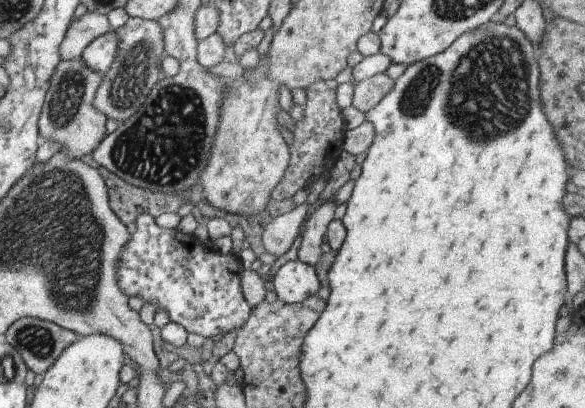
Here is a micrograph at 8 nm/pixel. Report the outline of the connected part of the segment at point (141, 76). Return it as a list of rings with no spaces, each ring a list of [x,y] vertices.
[[[128,17],[122,26],[111,31],[116,32],[118,36],[116,58],[106,70],[106,74],[101,76],[102,80],[94,92],[92,106],[96,108],[96,112],[102,112],[106,120],[112,119],[121,123],[140,108],[146,94],[149,94],[149,90],[160,79],[157,69],[158,62],[165,55],[164,42],[162,42],[162,28],[156,20]]]

